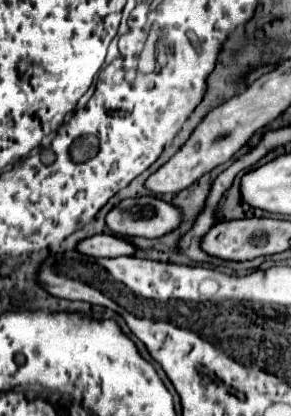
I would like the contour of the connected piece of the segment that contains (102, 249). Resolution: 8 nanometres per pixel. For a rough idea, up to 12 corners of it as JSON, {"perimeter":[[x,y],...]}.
{"perimeter":[[93,235],[77,243],[91,257],[133,255],[135,247],[115,235]]}

